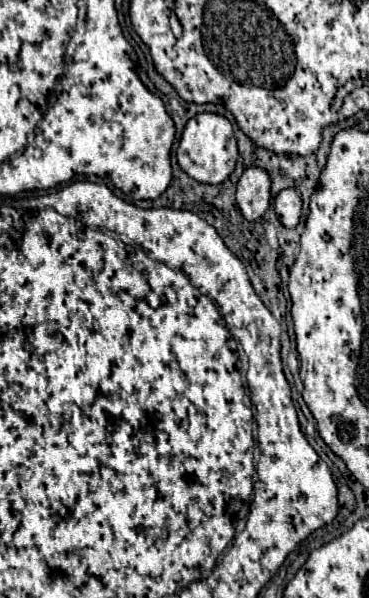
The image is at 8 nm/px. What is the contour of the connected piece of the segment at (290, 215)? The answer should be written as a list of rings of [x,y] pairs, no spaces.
[[[283,189],[283,193],[279,193],[275,197],[275,213],[285,227],[295,229],[299,219],[301,219],[301,197],[299,197],[299,193],[295,189]]]

